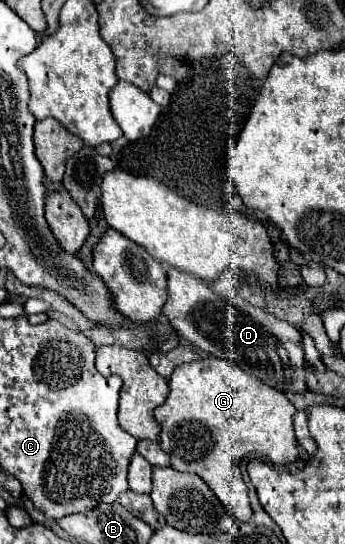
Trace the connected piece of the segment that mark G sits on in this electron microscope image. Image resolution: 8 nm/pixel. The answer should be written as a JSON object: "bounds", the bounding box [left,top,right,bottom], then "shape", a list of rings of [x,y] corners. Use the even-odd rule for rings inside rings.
{"bounds":[155,357,297,521],"shape":[[[207,357],[195,363],[179,365],[169,379],[169,397],[163,405],[155,409],[155,419],[161,423],[159,445],[171,457],[171,467],[177,471],[189,471],[199,475],[209,489],[227,505],[237,521],[251,521],[253,511],[247,497],[247,487],[241,479],[237,457],[247,451],[261,451],[275,465],[285,465],[297,459],[297,441],[293,433],[293,413],[295,407],[285,393],[273,389],[267,383],[261,383],[255,377],[249,377],[237,365],[223,359]]]}

